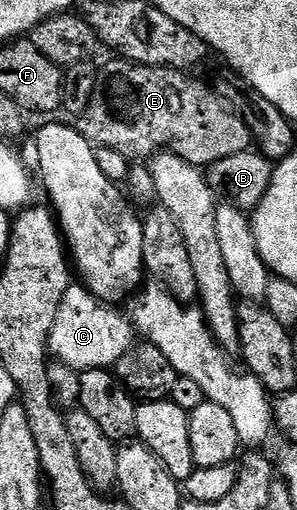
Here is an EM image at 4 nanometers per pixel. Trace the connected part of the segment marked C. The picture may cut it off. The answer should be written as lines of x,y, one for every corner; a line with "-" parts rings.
69,283
66,294
62,294
62,302
58,310
58,318
54,318
54,326
50,330
50,338
48,339
49,353
59,363
76,369
77,372
89,372
92,368
111,369
122,358
122,354
126,354
132,349
134,343
134,325
127,315
124,316
119,312
119,307
109,306
105,301
98,299
83,283

